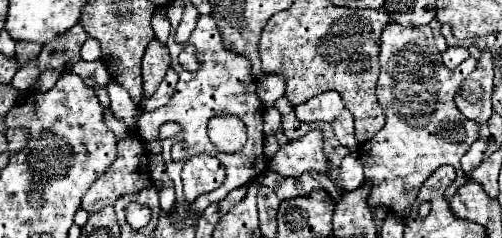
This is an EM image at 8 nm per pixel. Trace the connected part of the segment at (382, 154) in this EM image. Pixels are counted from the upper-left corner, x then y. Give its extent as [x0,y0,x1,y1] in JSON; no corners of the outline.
[359,24,479,218]

